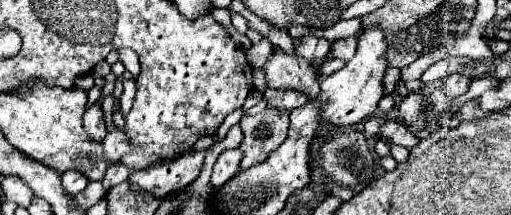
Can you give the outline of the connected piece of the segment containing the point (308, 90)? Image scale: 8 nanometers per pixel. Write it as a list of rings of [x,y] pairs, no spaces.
[[[274,47],[274,55],[262,67],[266,75],[268,89],[298,89],[306,93],[310,99],[318,95],[318,79],[316,71],[310,61],[302,59],[298,53],[284,53],[282,49]]]

